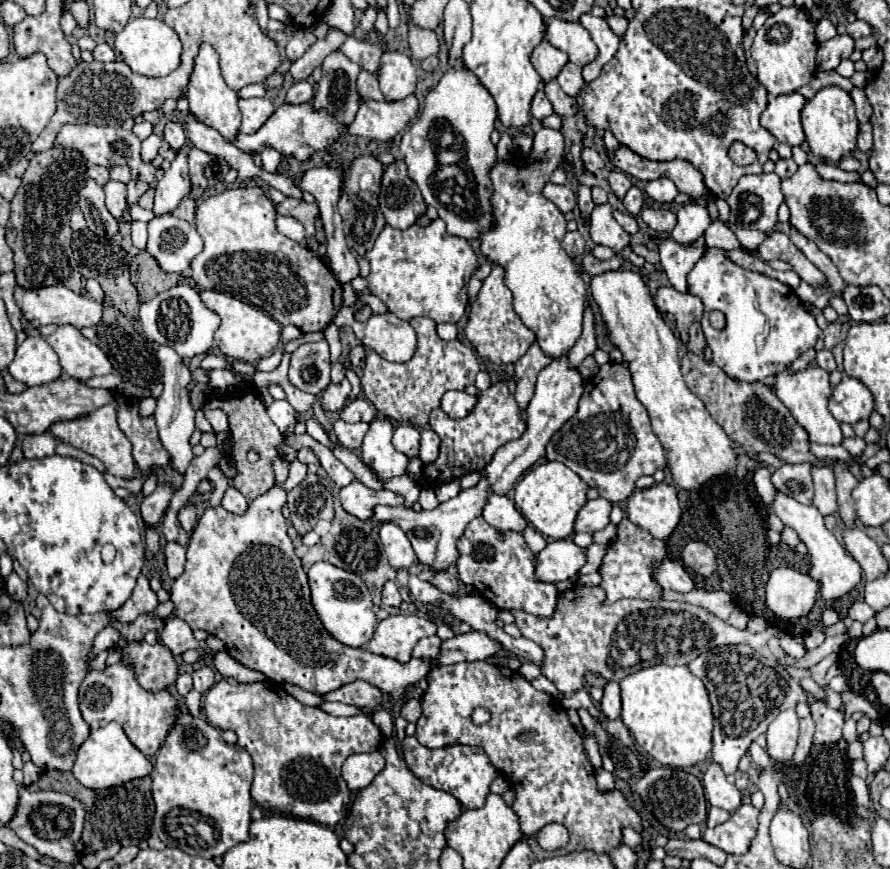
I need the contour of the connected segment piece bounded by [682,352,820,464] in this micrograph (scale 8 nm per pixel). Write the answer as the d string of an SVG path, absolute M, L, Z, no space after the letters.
M688 352L682 358L682 376L690 388L690 392L700 398L710 412L710 416L724 428L728 438L740 442L748 454L772 452L786 462L798 464L820 464L820 460L810 454L810 440L804 428L796 424L790 410L776 398L776 394L764 382L738 382L724 374L714 362L708 364L704 356L696 356Z

